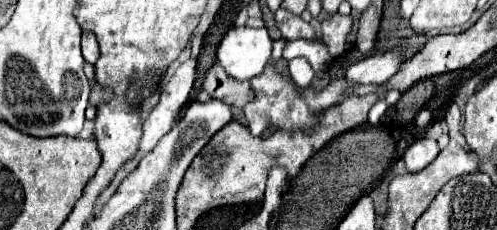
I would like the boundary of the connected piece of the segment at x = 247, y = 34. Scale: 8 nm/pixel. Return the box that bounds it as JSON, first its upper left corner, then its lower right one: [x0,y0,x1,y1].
[218,27,272,81]

